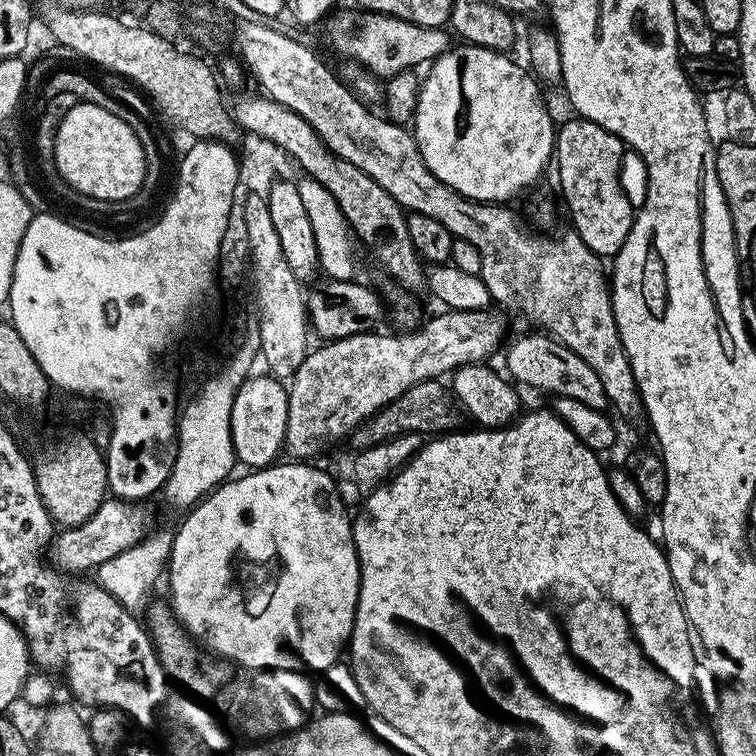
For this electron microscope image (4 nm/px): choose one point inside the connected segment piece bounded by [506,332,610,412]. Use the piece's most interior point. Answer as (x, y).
(540, 361)

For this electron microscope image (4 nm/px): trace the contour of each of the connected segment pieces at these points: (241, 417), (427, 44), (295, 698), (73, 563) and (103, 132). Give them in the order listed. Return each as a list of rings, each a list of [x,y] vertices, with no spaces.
[[[263,374],[264,376],[256,375],[249,375],[243,386],[236,391],[234,406],[230,414],[230,430],[232,431],[232,441],[234,442],[234,454],[236,455],[237,461],[241,465],[245,464],[245,469],[248,470],[269,467],[279,457],[276,455],[282,452],[282,447],[285,445],[288,432],[287,387],[271,374]]]
[[[337,11],[331,17],[333,20],[328,28],[328,36],[332,39],[334,51],[341,52],[341,57],[349,61],[356,61],[376,78],[387,78],[415,69],[415,64],[427,65],[450,47],[449,33],[444,28],[418,26],[409,20],[387,16],[381,12],[355,11]]]
[[[269,668],[255,673],[253,680],[229,679],[228,683],[215,693],[215,707],[240,723],[248,738],[271,738],[283,736],[301,728],[313,715],[315,707],[315,685],[304,672],[291,672],[289,668]]]
[[[105,498],[98,506],[98,510],[94,510],[94,514],[90,514],[90,518],[86,522],[77,524],[75,528],[64,528],[55,533],[54,539],[50,544],[50,552],[52,548],[51,563],[68,574],[72,572],[84,572],[95,570],[100,565],[105,564],[114,558],[114,554],[118,554],[124,548],[130,548],[133,544],[141,539],[144,527],[148,524],[148,516],[144,513],[145,505],[140,502],[133,502],[131,500],[121,500],[119,498]]]
[[[76,102],[73,108],[59,118],[55,125],[55,164],[61,179],[74,190],[88,195],[90,199],[120,200],[130,198],[143,186],[146,174],[146,158],[142,154],[142,143],[130,130],[123,115],[113,115],[101,106]]]

